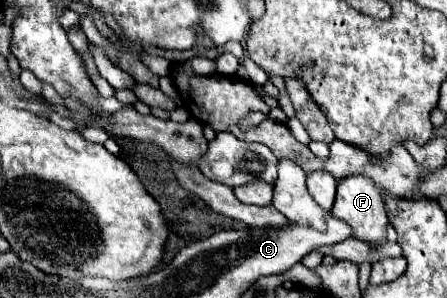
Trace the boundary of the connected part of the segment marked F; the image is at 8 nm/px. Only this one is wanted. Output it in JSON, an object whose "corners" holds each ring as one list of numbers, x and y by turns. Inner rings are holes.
{"corners":[[347,177,343,181,337,183,337,197,335,197,335,205,333,205,333,215,337,219,343,219,345,223,349,223,353,227,353,235,355,239,367,241,367,243,379,243,381,239,387,237,385,227,389,223,387,217,387,205,385,199,391,193,385,191,381,185,375,185,375,181,367,179,367,177]]}

